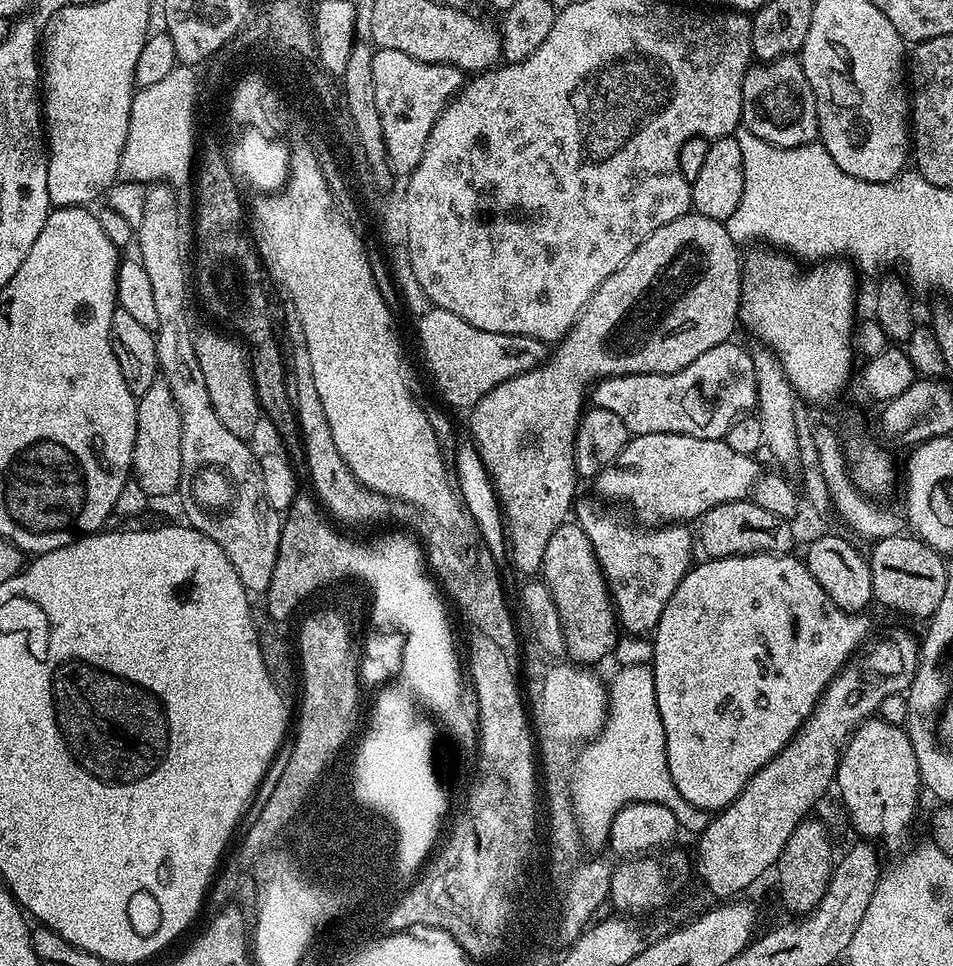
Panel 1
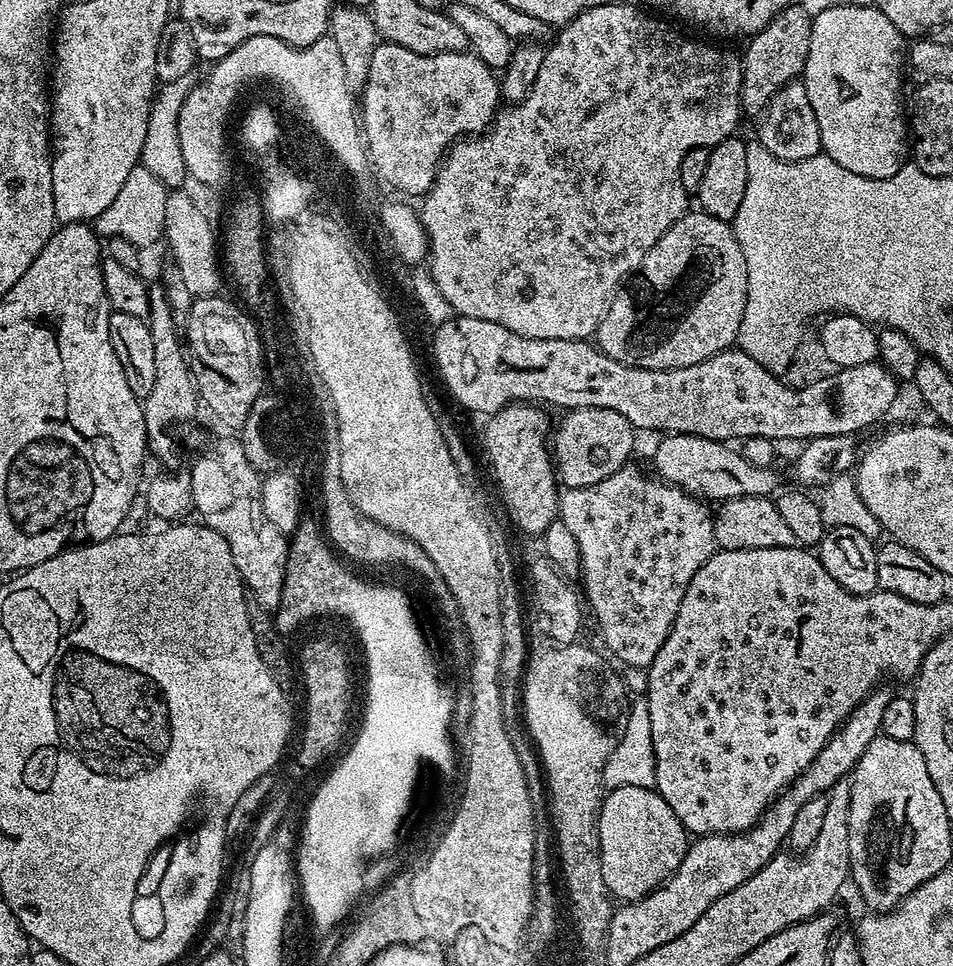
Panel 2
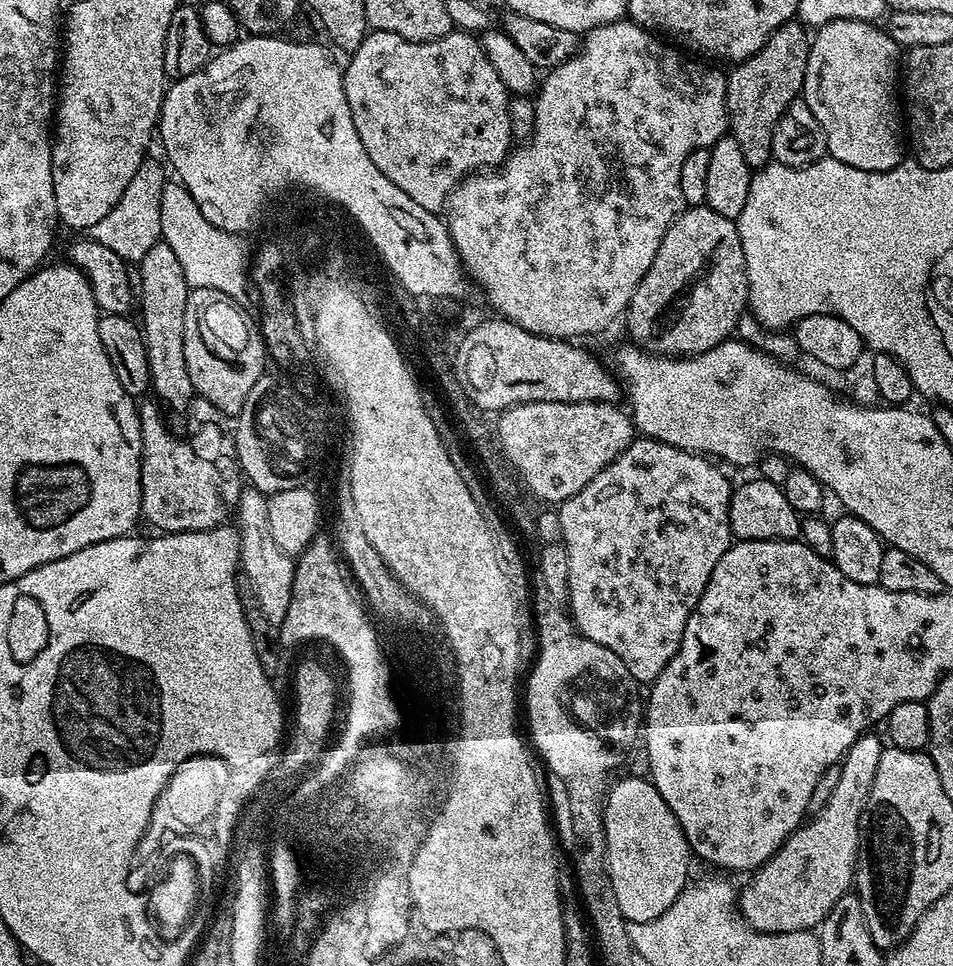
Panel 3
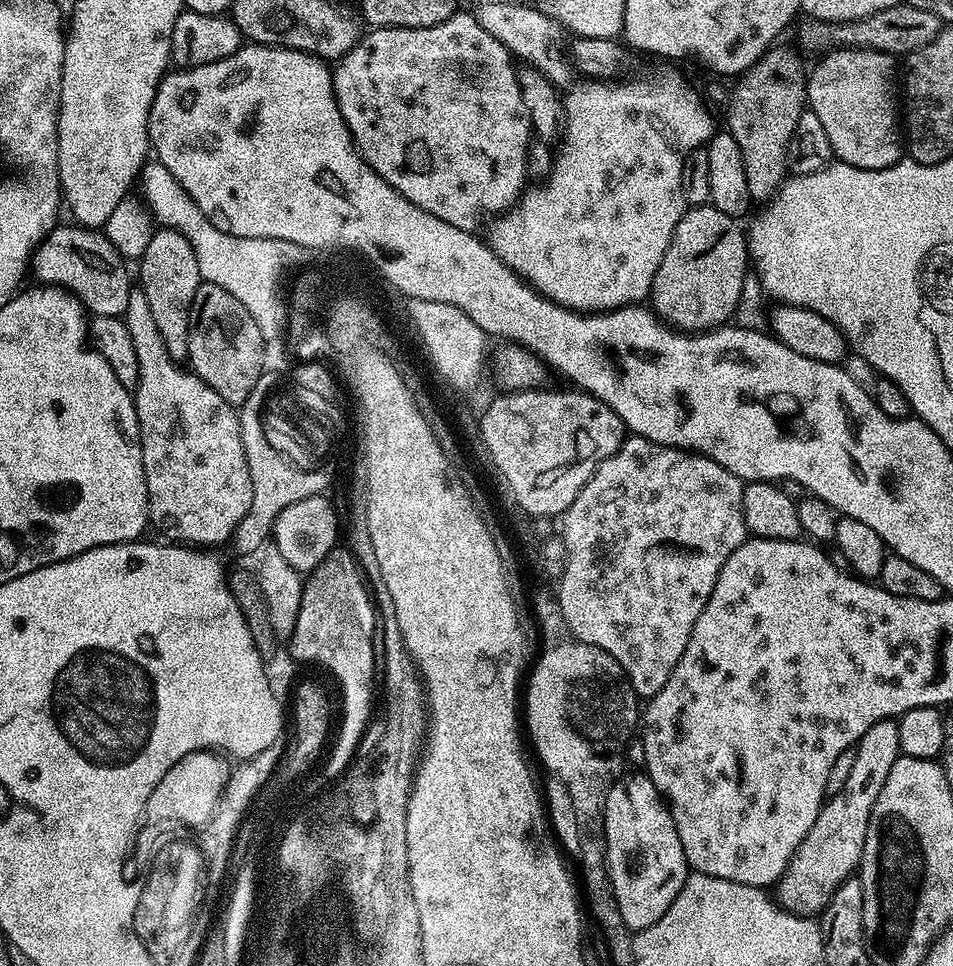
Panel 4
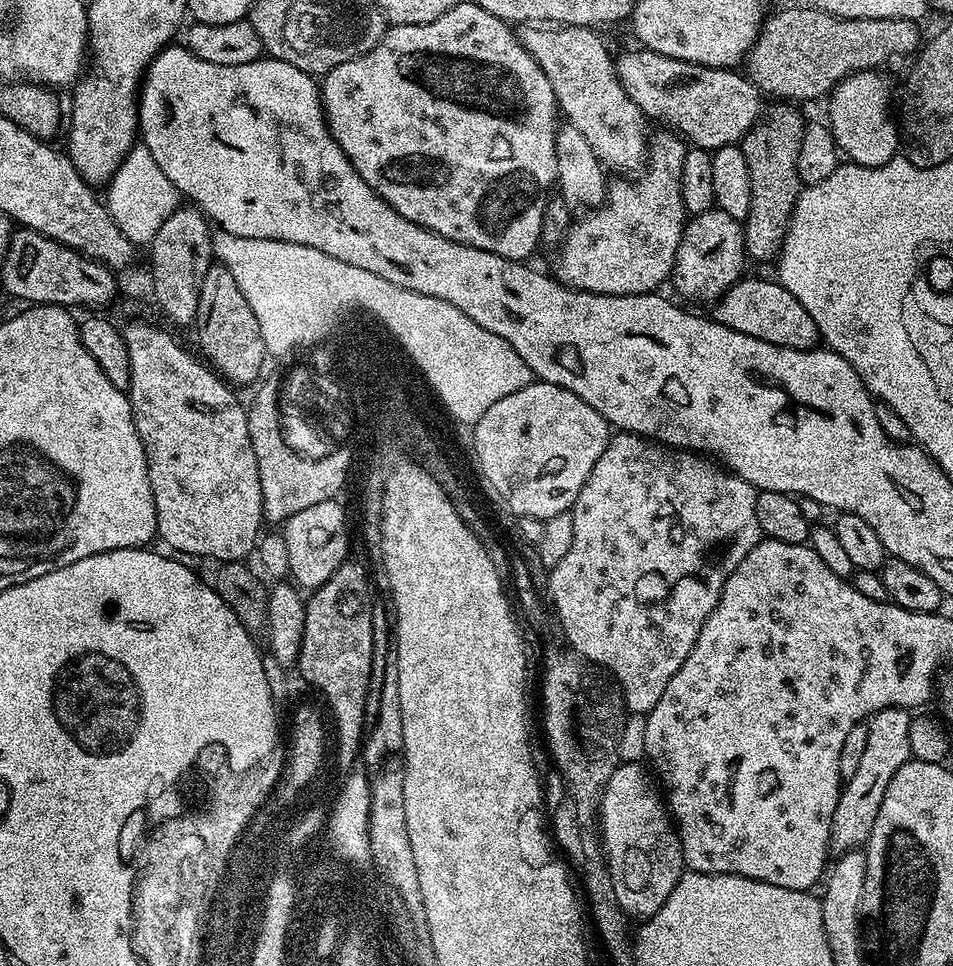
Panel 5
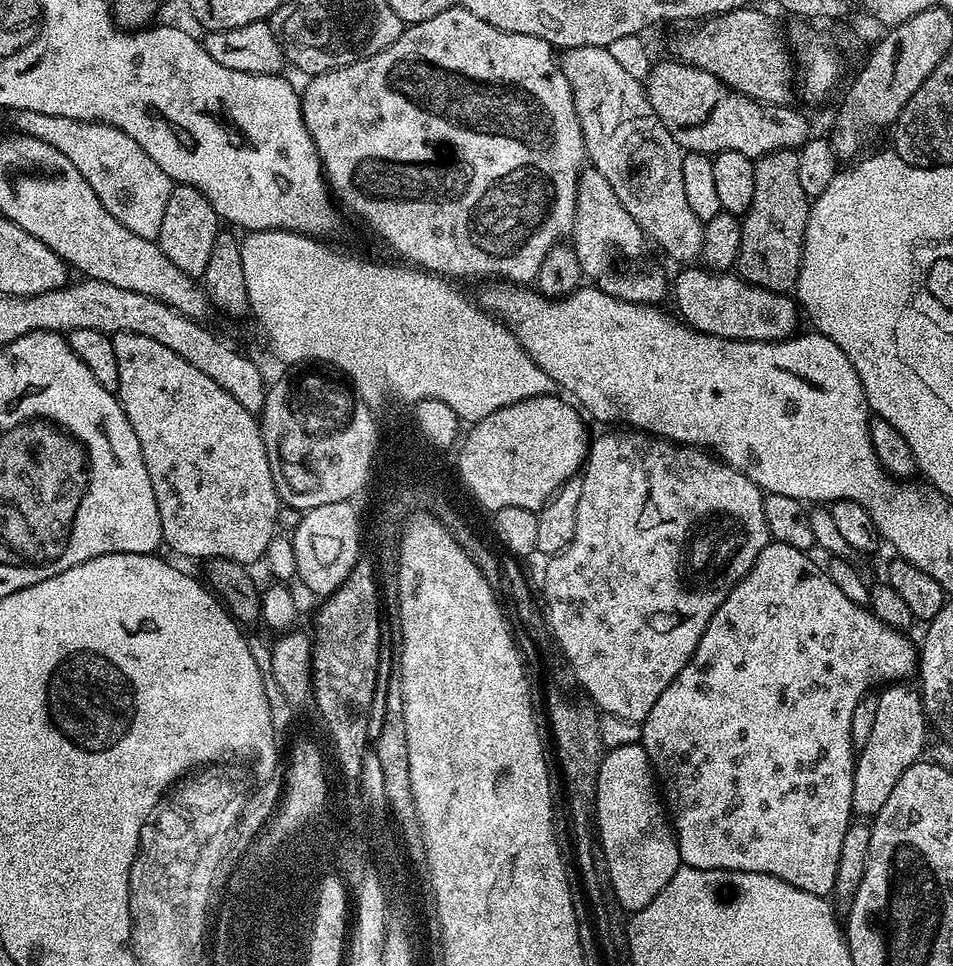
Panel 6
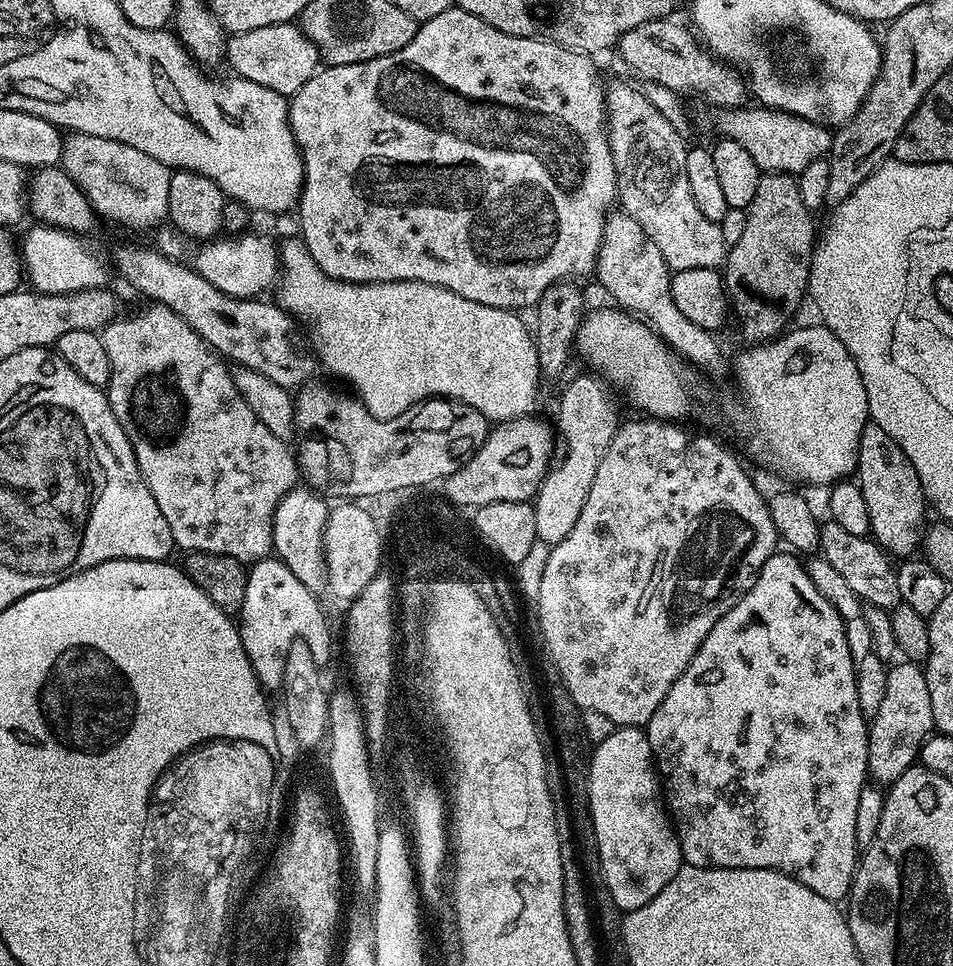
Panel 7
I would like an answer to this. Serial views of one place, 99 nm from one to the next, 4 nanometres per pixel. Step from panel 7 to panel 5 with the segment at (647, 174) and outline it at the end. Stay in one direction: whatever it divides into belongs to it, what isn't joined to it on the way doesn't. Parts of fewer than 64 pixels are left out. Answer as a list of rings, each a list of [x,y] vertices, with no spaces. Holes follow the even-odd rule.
[[[524,26],[518,35],[524,49],[550,78],[563,119],[582,130],[605,169],[613,168],[616,174],[639,173],[650,151],[650,124],[616,77],[613,53],[608,53],[601,33],[578,26]]]

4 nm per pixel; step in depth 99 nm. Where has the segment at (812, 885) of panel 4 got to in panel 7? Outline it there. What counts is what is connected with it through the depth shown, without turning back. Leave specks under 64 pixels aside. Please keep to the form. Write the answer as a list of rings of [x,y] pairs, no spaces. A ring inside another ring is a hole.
[[[916,662],[893,663],[888,669],[886,678],[886,695],[878,714],[870,718],[868,724],[868,774],[875,783],[890,786],[908,768],[913,767],[920,759],[920,747],[934,732],[934,709],[930,706],[930,686],[926,684],[923,667]]]

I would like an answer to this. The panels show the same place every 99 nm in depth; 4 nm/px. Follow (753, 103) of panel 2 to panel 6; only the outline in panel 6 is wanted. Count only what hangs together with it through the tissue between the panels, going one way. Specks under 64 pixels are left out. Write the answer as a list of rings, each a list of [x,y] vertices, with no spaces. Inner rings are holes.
[[[783,148],[759,157],[755,161],[754,170],[754,202],[750,202],[750,210],[744,213],[740,225],[740,249],[736,255],[735,271],[747,284],[765,288],[771,292],[791,293],[796,286],[800,273],[800,263],[804,253],[804,235],[808,225],[808,209],[810,198],[806,190],[802,190],[798,178],[798,151]]]

